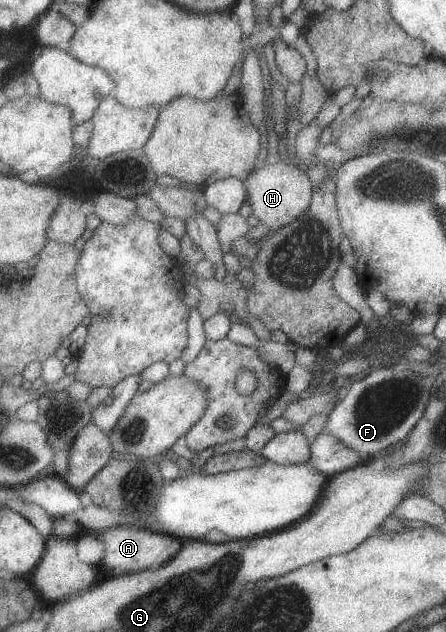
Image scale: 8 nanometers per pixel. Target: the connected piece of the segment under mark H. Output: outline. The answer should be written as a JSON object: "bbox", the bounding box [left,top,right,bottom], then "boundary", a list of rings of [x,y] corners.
{"bbox":[245,160,314,231],"boundary":[[[263,160],[259,168],[245,181],[249,193],[248,201],[251,203],[254,215],[273,231],[286,227],[287,223],[294,222],[299,215],[306,214],[310,210],[311,193],[314,193],[311,181],[301,169],[297,169],[297,166],[290,162],[280,160],[271,164]]]}

